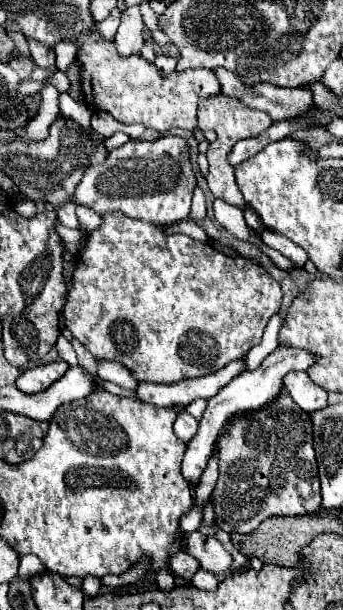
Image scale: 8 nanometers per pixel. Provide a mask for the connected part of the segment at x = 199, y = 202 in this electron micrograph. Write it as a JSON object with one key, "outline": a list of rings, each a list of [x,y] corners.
{"outline":[[[195,188],[195,194],[193,194],[193,204],[191,204],[191,218],[193,220],[203,220],[207,214],[207,208],[205,208],[205,194],[201,188]]]}

